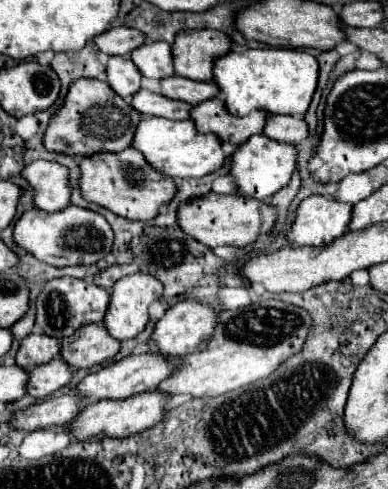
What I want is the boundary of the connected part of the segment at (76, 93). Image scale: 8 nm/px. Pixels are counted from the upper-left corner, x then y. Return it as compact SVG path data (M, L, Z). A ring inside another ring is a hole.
M74 81L66 95L64 105L52 117L46 133L46 149L68 153L68 155L92 155L102 151L124 151L132 145L136 125L140 123L140 113L132 109L114 89L104 81Z

